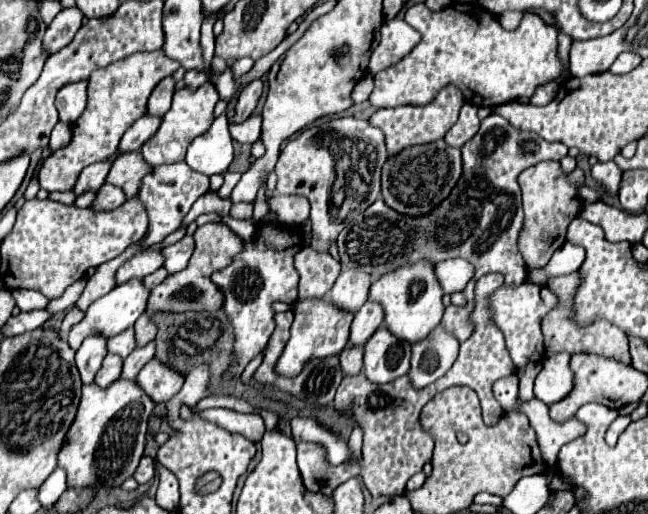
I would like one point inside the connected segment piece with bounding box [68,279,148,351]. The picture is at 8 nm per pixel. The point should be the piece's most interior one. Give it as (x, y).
(116, 311)

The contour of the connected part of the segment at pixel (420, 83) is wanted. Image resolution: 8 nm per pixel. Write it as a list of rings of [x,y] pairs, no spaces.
[[[416,3],[406,11],[406,23],[410,23],[422,35],[422,41],[396,67],[390,67],[388,71],[380,71],[374,75],[374,91],[368,99],[374,109],[400,105],[428,105],[446,85],[456,85],[464,93],[466,101],[478,107],[494,107],[500,103],[514,101],[518,97],[532,97],[534,89],[538,85],[544,85],[546,81],[562,81],[560,59],[556,57],[558,29],[554,25],[548,25],[544,19],[530,11],[524,11],[518,29],[508,31],[500,25],[496,15],[473,3],[452,3],[442,11],[430,11],[424,3]]]

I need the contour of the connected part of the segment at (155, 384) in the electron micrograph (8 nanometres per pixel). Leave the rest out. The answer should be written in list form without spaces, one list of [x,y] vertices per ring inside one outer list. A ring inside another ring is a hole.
[[[152,359],[142,367],[134,381],[154,403],[166,403],[180,391],[184,375],[170,371],[170,367],[164,367],[158,359]]]

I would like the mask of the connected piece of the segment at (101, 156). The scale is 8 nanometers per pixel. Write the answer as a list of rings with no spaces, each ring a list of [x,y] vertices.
[[[150,51],[128,55],[100,71],[94,71],[88,81],[88,105],[80,119],[72,125],[72,141],[70,145],[54,151],[42,163],[40,187],[46,191],[70,191],[84,167],[110,159],[126,129],[146,113],[146,101],[152,89],[178,67],[180,63],[164,55],[164,51]]]

